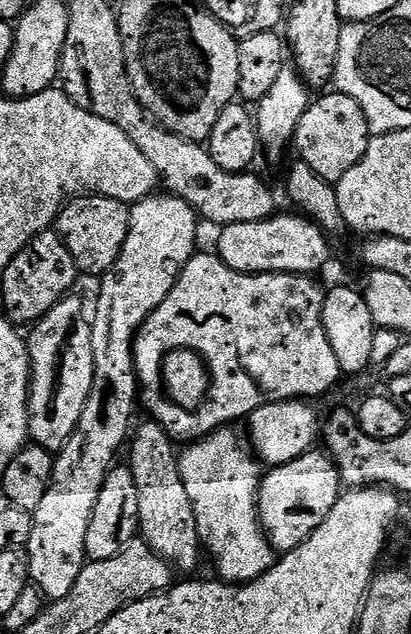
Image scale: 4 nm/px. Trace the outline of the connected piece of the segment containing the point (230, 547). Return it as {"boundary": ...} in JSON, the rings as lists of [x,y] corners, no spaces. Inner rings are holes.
{"boundary":[[[225,427],[199,438],[185,448],[188,449],[185,453],[183,450],[179,454],[178,460],[186,495],[194,507],[200,544],[216,564],[215,576],[237,586],[262,576],[274,563],[274,550],[260,524],[256,507],[262,465],[245,438],[240,438],[234,430]]]}

